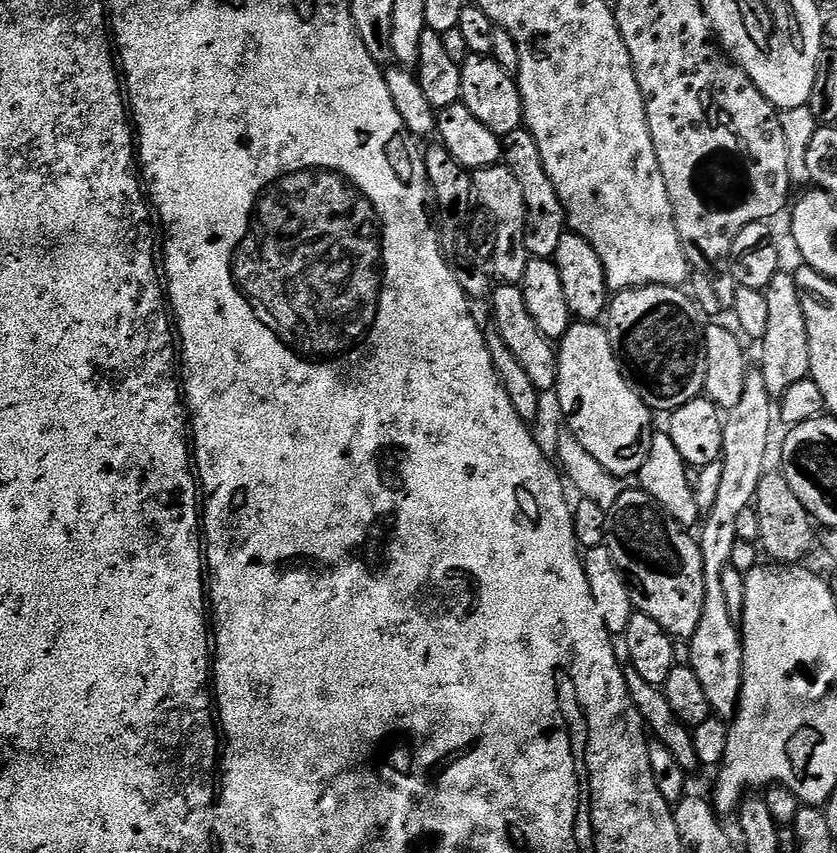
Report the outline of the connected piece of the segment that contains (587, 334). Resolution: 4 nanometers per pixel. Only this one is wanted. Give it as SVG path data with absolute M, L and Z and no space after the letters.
M596 322L573 323L568 333L558 341L558 355L560 361L554 396L560 399L560 412L568 419L567 431L571 432L574 438L578 438L578 442L586 446L586 454L594 454L594 458L598 458L598 462L602 462L602 466L610 470L610 474L621 478L635 477L646 462L648 445L652 442L654 413L624 380L620 364L610 346L607 331Z

